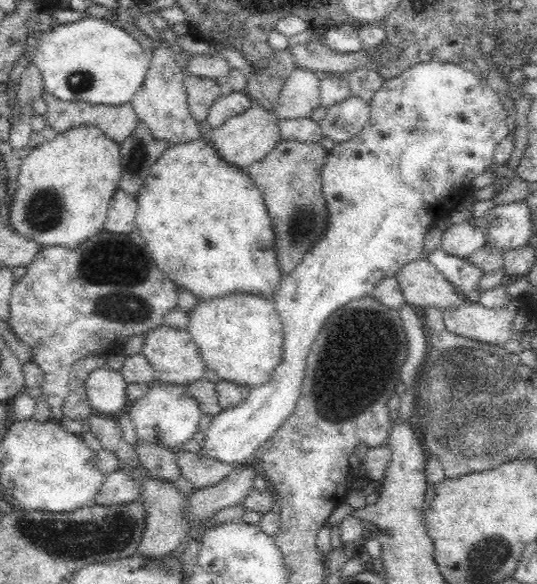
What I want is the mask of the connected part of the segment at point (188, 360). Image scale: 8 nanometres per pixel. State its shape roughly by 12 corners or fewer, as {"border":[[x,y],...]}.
{"border":[[187,329],[146,333],[155,381],[187,386],[207,365]]}

